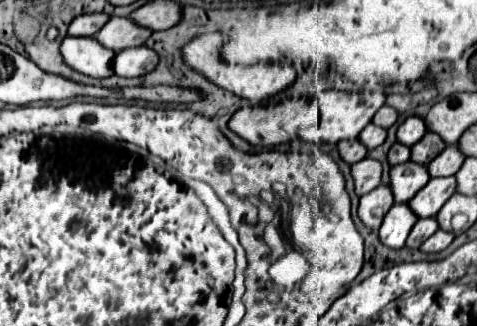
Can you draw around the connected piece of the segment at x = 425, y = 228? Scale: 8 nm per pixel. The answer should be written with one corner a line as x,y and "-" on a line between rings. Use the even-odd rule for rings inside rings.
419,218
413,226
413,230
409,232
409,238
405,242
407,248
419,248
429,236
433,236
433,232
437,230
437,220
435,218

